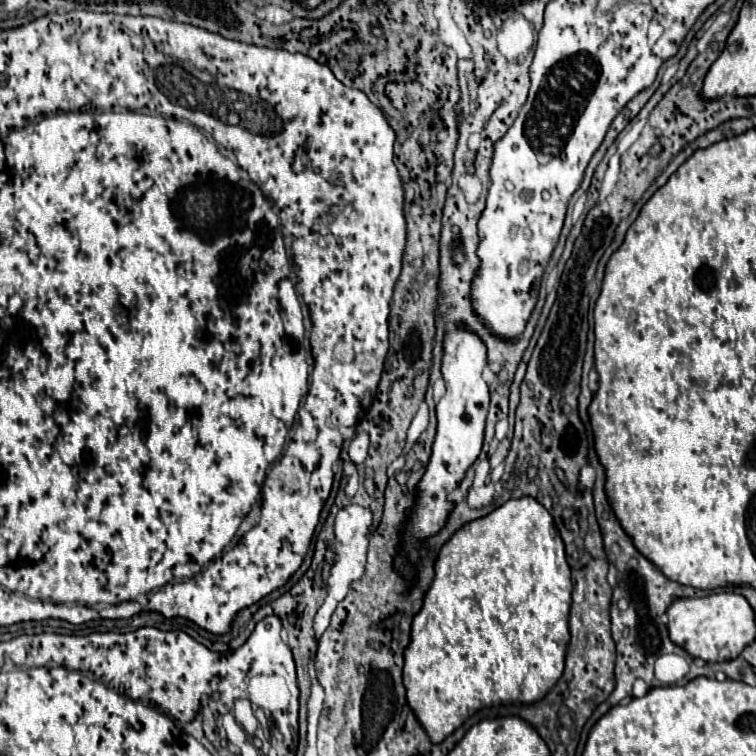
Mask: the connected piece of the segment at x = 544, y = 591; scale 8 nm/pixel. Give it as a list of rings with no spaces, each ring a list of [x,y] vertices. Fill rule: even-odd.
[[[516,498],[504,502],[500,508],[492,510],[488,516],[472,520],[464,524],[440,550],[436,564],[434,564],[434,580],[424,596],[420,612],[412,618],[410,630],[410,644],[404,650],[404,688],[406,700],[416,714],[416,720],[426,730],[432,744],[440,744],[446,736],[450,736],[456,728],[464,724],[468,716],[486,708],[486,706],[500,706],[500,704],[534,704],[542,700],[548,690],[558,682],[564,672],[564,658],[570,640],[568,632],[568,612],[572,604],[571,568],[566,562],[564,542],[554,526],[552,516],[548,510],[538,504],[534,498]]]

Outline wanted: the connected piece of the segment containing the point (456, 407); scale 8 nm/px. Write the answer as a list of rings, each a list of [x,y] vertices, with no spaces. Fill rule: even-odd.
[[[464,324],[444,332],[440,370],[446,382],[446,396],[436,404],[438,432],[428,468],[422,476],[422,482],[418,484],[418,514],[414,514],[414,526],[410,526],[406,534],[402,534],[402,548],[406,552],[414,552],[422,538],[436,534],[446,524],[446,518],[454,508],[454,504],[448,502],[446,496],[450,490],[458,488],[466,470],[472,466],[482,450],[484,420],[490,400],[488,384],[482,378],[486,364],[486,346],[478,334],[468,330]]]

